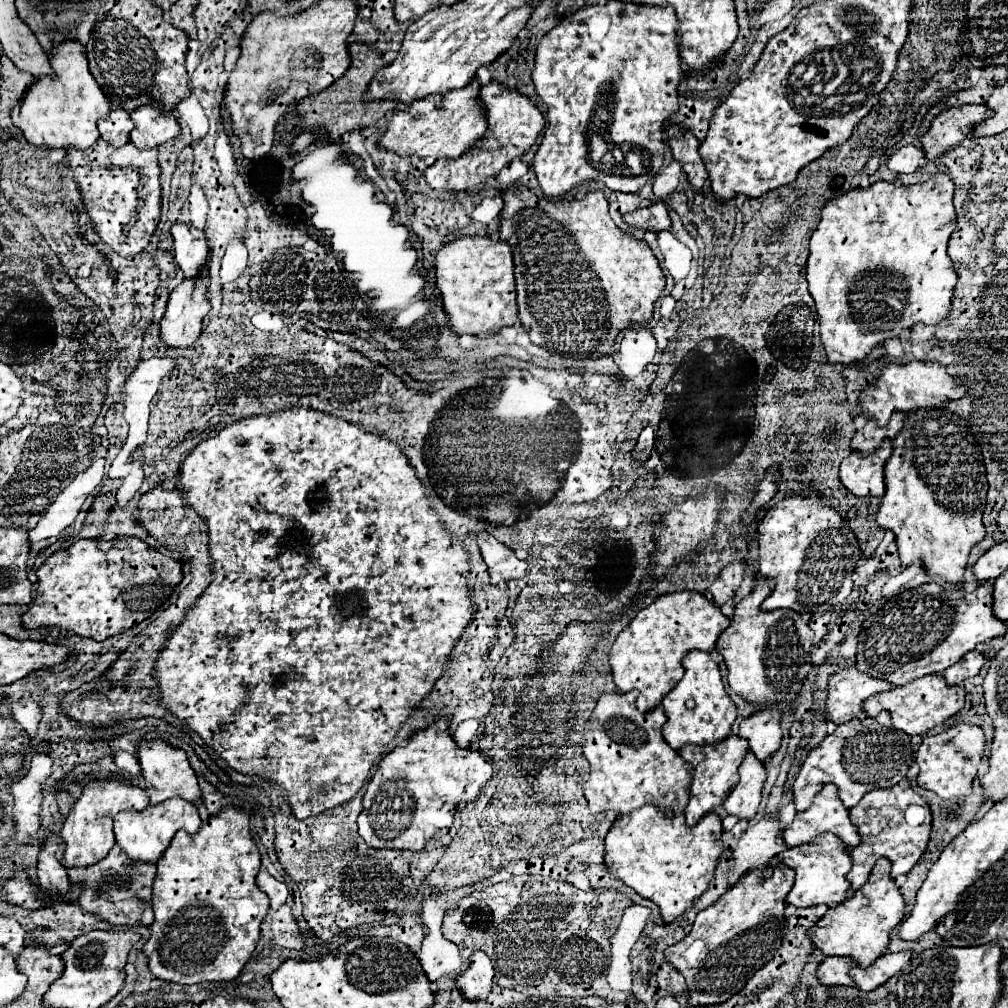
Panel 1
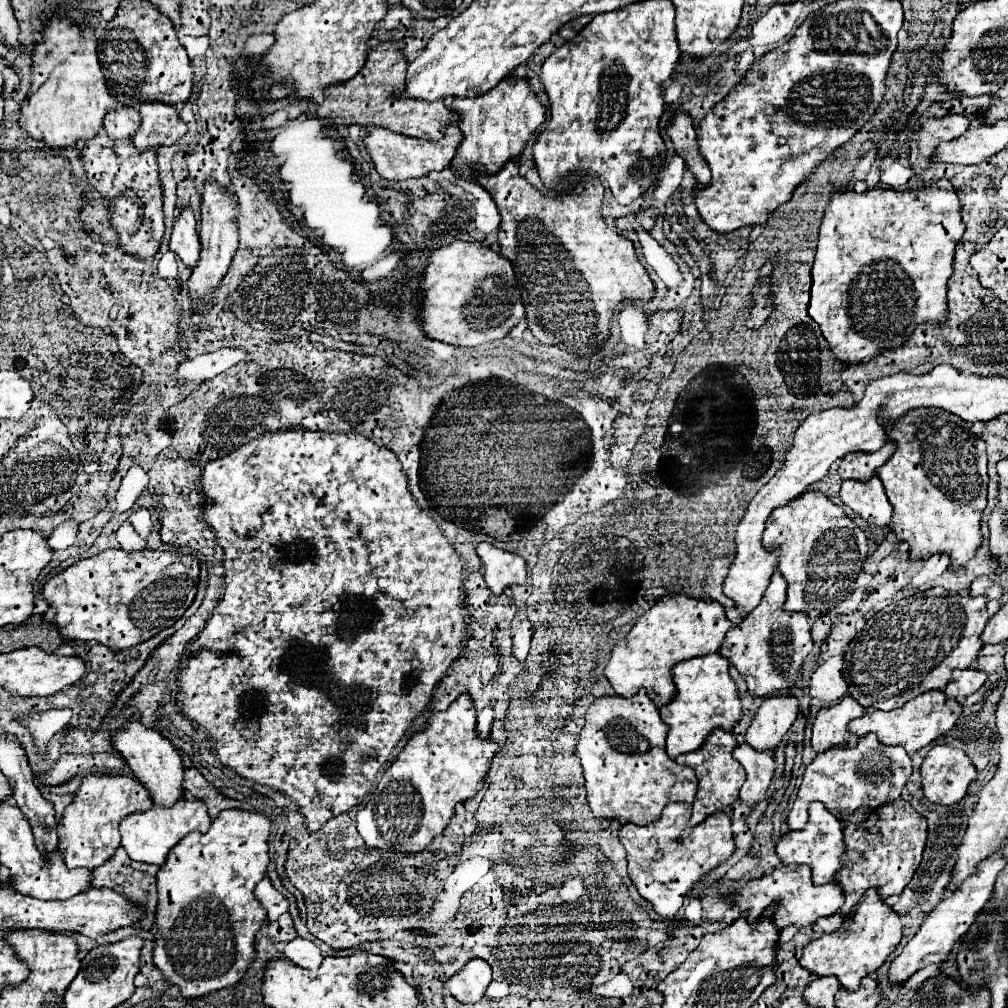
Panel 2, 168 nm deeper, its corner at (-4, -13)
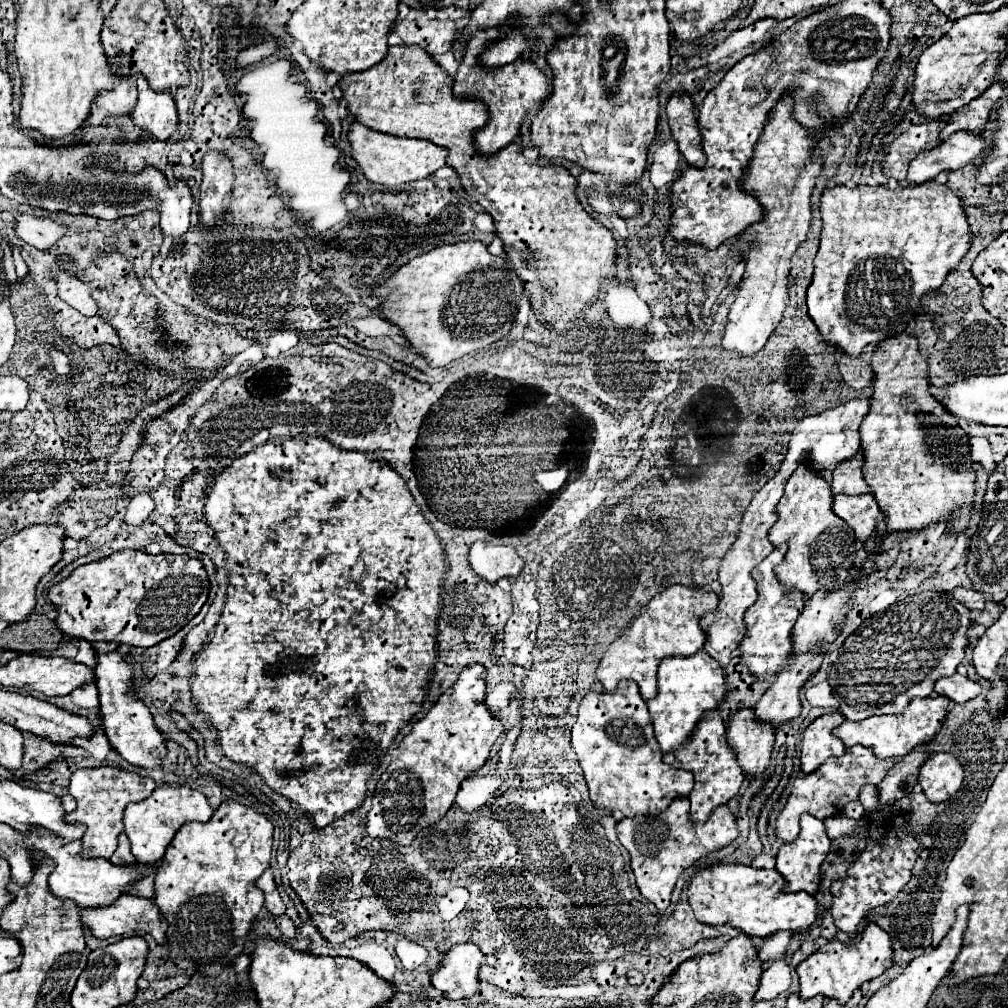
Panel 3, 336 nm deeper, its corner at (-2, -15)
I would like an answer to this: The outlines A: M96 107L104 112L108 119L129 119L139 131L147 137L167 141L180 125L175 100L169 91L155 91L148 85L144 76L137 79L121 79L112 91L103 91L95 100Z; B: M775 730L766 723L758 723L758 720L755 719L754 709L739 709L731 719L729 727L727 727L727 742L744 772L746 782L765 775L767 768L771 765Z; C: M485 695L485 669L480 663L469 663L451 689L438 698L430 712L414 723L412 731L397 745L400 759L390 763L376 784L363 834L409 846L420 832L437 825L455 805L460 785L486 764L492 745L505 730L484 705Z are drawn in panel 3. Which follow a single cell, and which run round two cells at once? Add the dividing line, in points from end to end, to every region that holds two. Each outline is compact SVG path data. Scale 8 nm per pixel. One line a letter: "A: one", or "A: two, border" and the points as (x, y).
A: two, border (136, 80), (137, 98), (129, 119)
B: one
C: one

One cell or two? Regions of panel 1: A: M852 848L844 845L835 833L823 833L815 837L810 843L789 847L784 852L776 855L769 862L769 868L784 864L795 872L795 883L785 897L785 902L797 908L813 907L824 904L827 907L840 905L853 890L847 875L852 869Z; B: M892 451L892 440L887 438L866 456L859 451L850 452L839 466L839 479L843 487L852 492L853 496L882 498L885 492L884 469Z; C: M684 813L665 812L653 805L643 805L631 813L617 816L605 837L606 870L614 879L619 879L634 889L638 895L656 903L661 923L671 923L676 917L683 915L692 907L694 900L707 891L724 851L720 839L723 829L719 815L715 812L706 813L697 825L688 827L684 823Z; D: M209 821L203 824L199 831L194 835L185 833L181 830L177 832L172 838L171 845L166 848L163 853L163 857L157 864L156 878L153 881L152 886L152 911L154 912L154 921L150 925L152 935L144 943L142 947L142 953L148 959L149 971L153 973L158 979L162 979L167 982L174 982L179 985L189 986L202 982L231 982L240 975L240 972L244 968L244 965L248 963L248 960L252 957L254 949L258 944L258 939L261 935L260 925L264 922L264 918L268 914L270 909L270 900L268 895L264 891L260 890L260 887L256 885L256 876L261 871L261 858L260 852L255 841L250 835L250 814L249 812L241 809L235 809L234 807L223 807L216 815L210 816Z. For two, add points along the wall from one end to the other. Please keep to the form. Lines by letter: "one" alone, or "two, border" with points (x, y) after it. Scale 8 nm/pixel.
A: one
B: one
C: one
D: one

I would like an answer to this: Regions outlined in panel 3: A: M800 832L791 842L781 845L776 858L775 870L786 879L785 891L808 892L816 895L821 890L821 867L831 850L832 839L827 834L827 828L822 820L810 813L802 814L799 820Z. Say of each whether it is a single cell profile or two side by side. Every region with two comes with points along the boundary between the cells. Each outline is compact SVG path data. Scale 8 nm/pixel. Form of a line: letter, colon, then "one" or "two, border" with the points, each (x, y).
A: one

